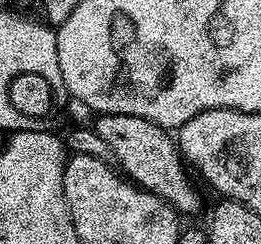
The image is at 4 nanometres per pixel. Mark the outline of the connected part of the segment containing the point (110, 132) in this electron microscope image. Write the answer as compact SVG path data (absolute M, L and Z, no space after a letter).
M129 113L96 114L93 126L95 132L113 149L118 170L132 183L145 191L161 197L180 216L191 215L199 207L199 191L195 188L192 172L185 162L174 138L166 130L145 117L129 117Z

